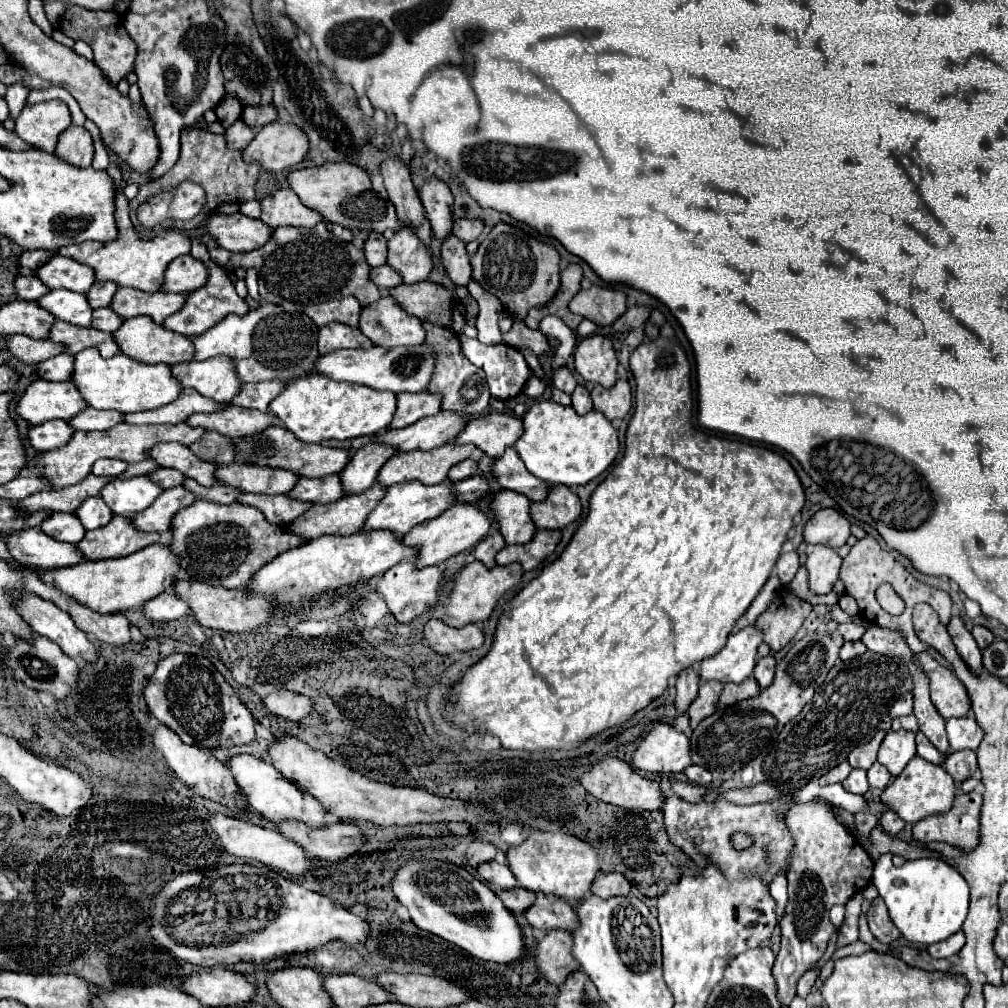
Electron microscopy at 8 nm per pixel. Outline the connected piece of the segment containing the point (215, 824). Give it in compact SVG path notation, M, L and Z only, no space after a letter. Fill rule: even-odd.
M222 813L210 815L210 823L212 823L212 829L216 831L216 835L220 837L224 849L228 853L232 853L232 855L238 855L238 857L244 857L244 859L252 859L252 861L260 861L260 863L264 863L268 867L282 869L282 871L290 873L292 877L304 875L308 869L314 867L314 863L310 861L310 857L304 853L304 849L300 845L296 845L294 841L282 837L274 829L252 825L252 823L246 823L242 819L236 819L236 817L226 817Z

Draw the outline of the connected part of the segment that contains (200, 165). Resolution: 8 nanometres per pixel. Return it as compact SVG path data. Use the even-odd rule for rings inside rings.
M190 127L190 129L184 129L182 131L182 155L178 157L178 161L174 163L174 167L164 173L162 177L158 179L152 179L148 183L144 183L138 191L138 195L130 201L130 219L136 231L146 237L146 239L152 239L160 231L174 227L174 229L182 229L182 231L190 231L190 229L196 229L202 221L204 215L210 215L216 211L218 205L222 203L244 203L244 201L250 201L254 199L254 185L256 185L256 179L258 179L258 173L260 173L260 165L258 163L246 163L242 159L242 151L236 151L236 149L230 149L226 145L226 139L224 135L216 135L216 133L210 133L206 129L200 129L200 127ZM184 181L192 181L196 185L200 185L204 191L206 191L206 205L202 209L202 213L198 213L196 217L188 219L188 221L176 221L176 219L166 219L162 223L158 223L153 229L145 231L140 226L140 221L136 217L136 211L140 205L144 205L150 197L158 195L158 193L164 193L166 189L174 191L180 183Z

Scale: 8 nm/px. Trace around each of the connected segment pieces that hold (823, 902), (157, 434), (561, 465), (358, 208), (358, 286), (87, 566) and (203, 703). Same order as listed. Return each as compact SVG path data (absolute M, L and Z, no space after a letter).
M824 799L794 805L786 815L786 827L794 839L794 849L788 855L788 903L780 921L782 947L772 969L782 1005L790 1005L798 979L826 951L828 939L836 929L828 919L828 911L834 905L846 905L854 893L864 891L870 885L874 869L872 857L834 817L832 805Z
M118 423L116 427L112 427L108 431L76 431L74 437L66 443L66 447L42 453L38 459L34 459L34 463L44 465L42 475L46 475L46 479L52 483L52 489L60 489L60 487L68 487L68 485L74 485L78 481L82 481L90 473L92 465L98 459L102 459L102 457L122 459L126 463L138 463L138 461L148 459L150 457L148 455L150 449L154 445L158 445L158 443L178 441L182 445L192 445L204 433L206 433L206 429L190 427L188 423L178 423L178 425L132 425L132 423Z
M544 399L536 401L522 421L524 435L514 447L530 473L552 485L586 485L604 473L620 451L618 429L600 411L578 415L572 405L566 407L552 399Z
M326 163L322 167L310 167L310 169L296 169L288 175L290 189L300 197L302 203L306 203L310 209L316 209L324 215L326 221L338 223L346 229L362 229L362 231L376 231L384 233L388 229L398 231L406 227L398 215L394 205L388 199L382 199L372 189L370 175L354 165L354 163Z
M318 223L312 229L278 227L264 247L250 253L230 253L222 247L214 247L208 253L210 259L222 269L232 271L236 267L254 267L258 271L262 299L274 305L282 305L290 311L318 301L340 299L346 295L354 295L360 305L366 307L380 297L378 285L370 281L372 267L368 265L364 251L334 237L324 223Z
M156 543L130 557L116 557L106 561L86 561L80 565L54 569L42 573L42 581L52 583L62 593L74 597L82 605L98 611L98 613L118 613L124 609L138 609L146 601L154 599L158 593L164 593L174 585L180 573L178 555L170 553L168 543Z
M172 653L162 659L144 687L144 699L150 713L184 743L214 749L250 743L256 737L252 713L242 705L238 693L224 681L220 671L204 657Z

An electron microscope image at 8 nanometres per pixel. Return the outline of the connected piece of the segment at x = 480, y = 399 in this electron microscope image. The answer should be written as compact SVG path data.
M424 323L426 329L426 343L432 343L436 353L438 353L438 365L434 371L434 377L428 385L428 391L432 393L442 393L442 409L452 409L452 411L462 411L464 415L482 415L482 411L488 409L490 405L490 391L486 385L486 379L482 377L482 369L474 367L470 361L466 361L466 355L460 349L458 335L452 329L438 327L434 323Z

